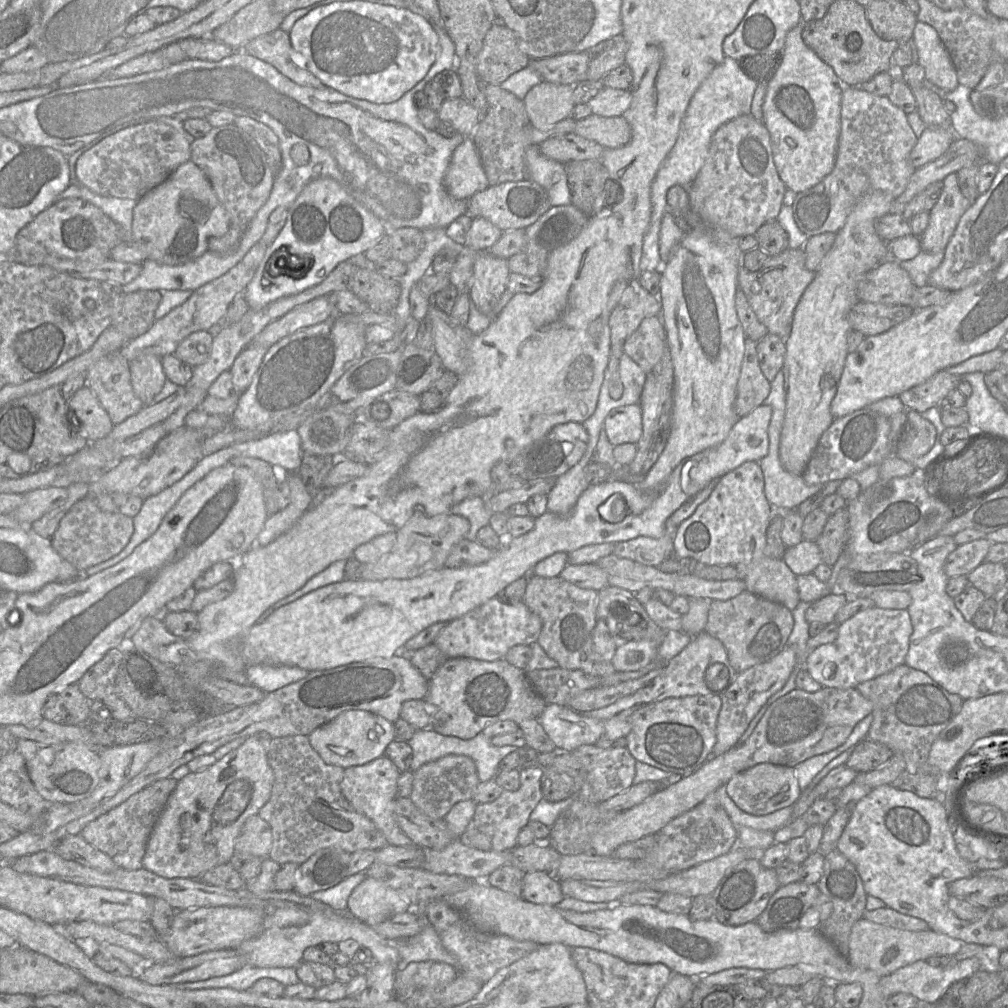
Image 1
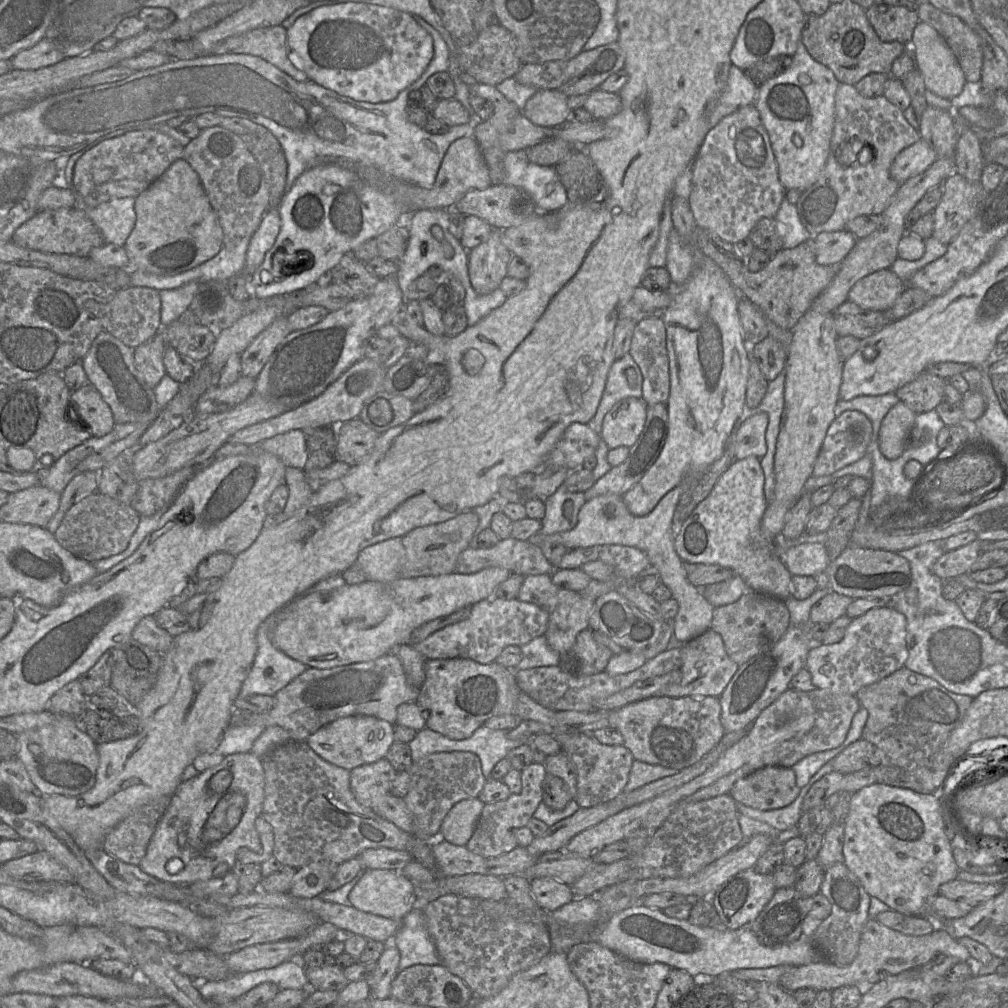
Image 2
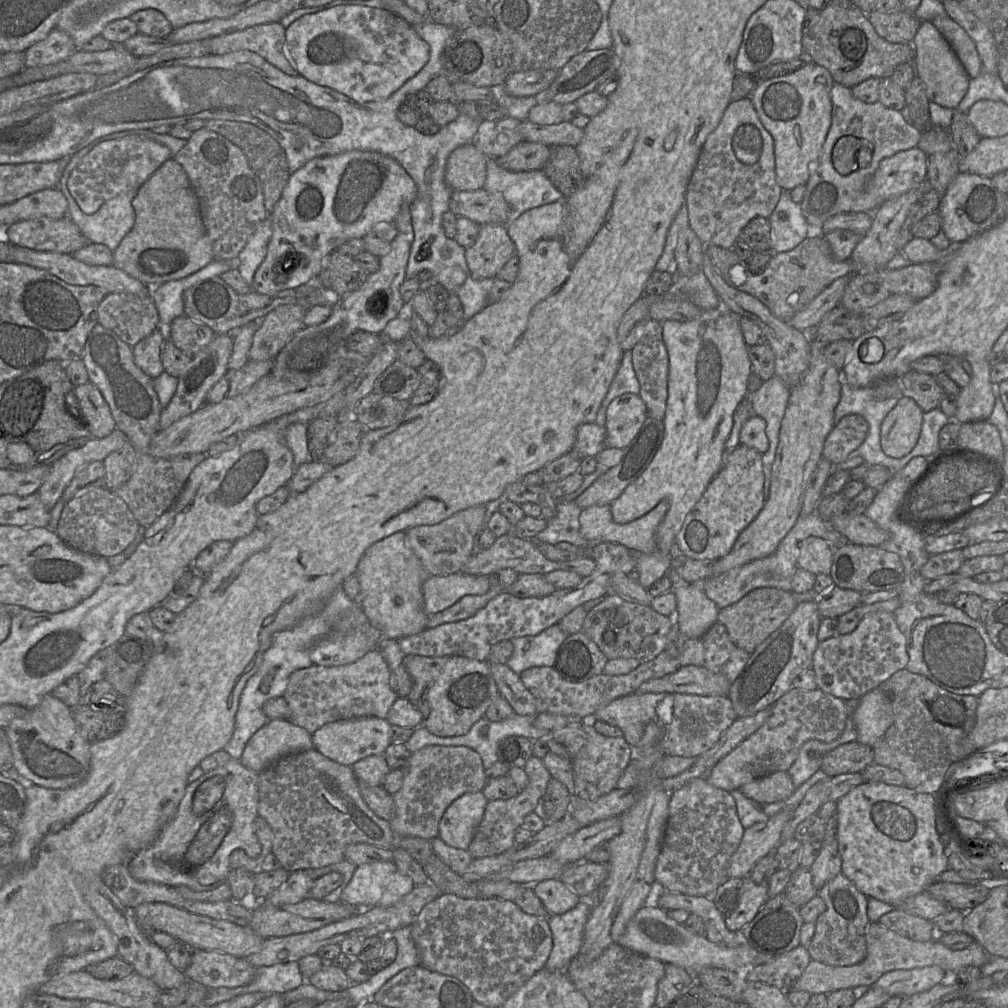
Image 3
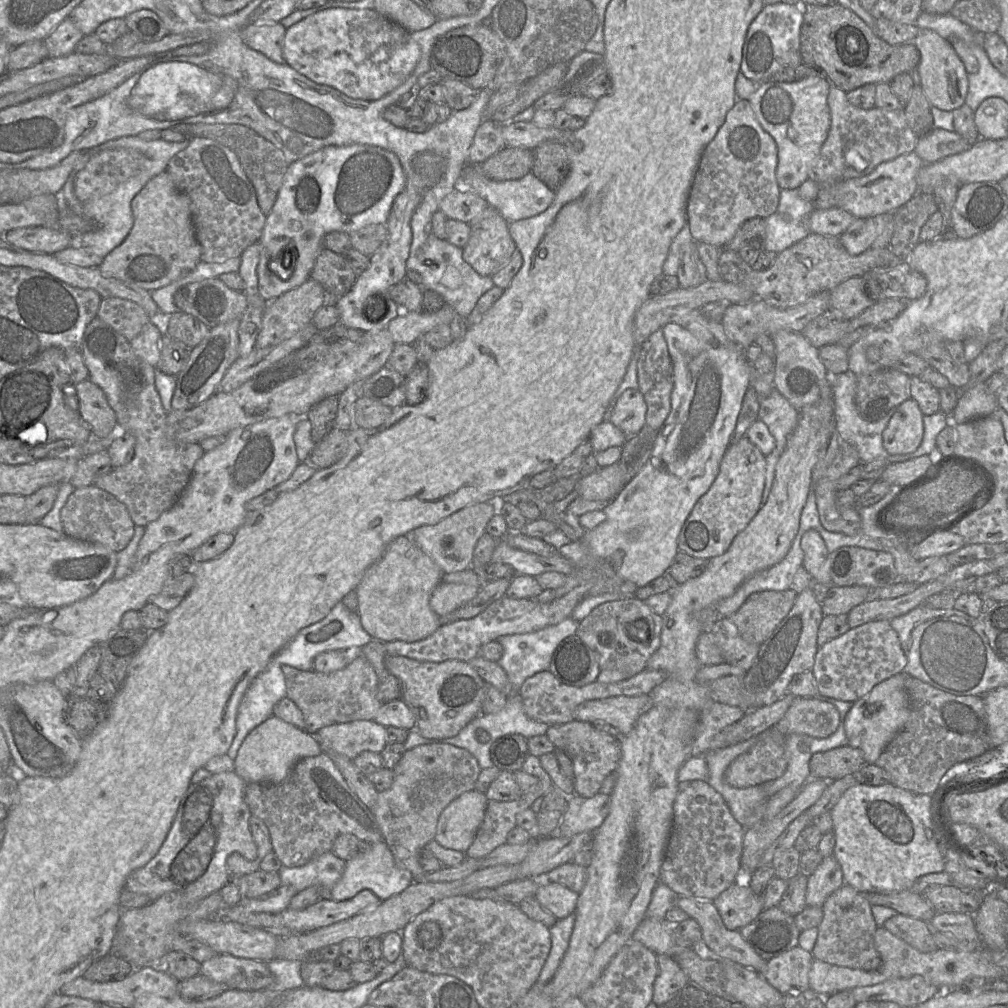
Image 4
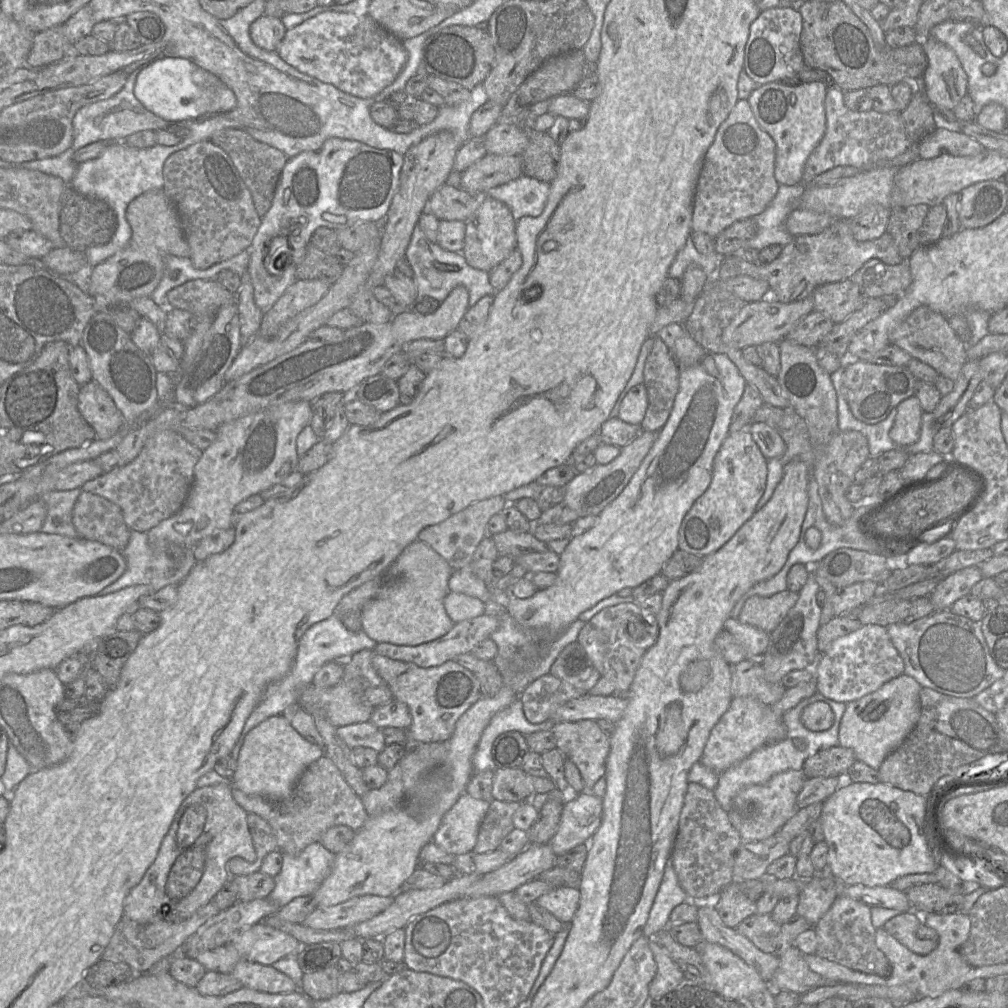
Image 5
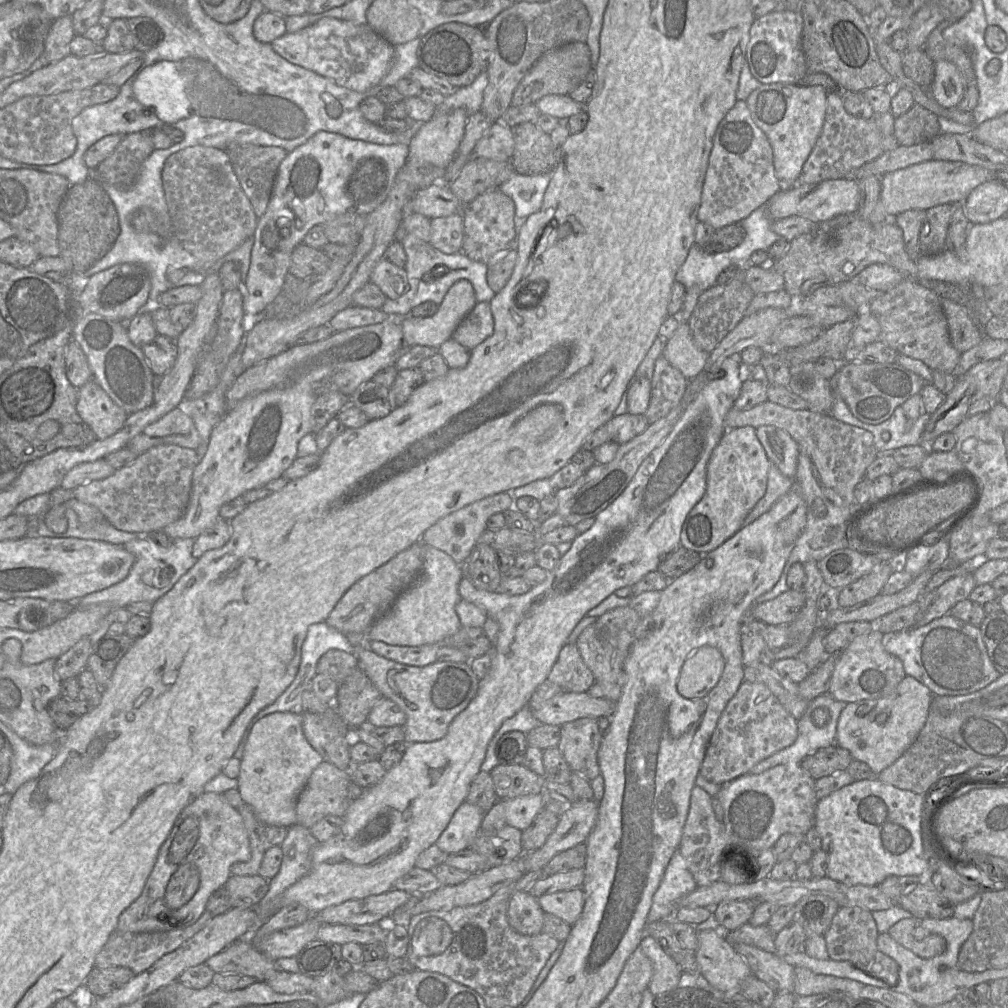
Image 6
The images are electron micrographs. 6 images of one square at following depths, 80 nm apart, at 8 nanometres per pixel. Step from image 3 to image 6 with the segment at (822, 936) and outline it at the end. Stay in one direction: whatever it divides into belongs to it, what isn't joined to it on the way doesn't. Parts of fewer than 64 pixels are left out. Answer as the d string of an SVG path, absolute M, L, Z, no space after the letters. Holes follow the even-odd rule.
M840 907L823 936L829 959L850 962L867 975L893 986L899 979L899 966L895 960L878 950L878 935L877 926L870 911L859 907Z

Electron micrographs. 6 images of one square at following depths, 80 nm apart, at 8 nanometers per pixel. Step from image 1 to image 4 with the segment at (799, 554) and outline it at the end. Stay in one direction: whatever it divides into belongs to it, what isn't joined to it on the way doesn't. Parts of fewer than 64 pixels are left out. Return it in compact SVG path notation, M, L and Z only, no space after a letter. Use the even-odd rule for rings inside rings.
M813 529L806 531L801 539L801 549L804 554L802 567L808 571L814 583L832 586L829 552L821 535Z

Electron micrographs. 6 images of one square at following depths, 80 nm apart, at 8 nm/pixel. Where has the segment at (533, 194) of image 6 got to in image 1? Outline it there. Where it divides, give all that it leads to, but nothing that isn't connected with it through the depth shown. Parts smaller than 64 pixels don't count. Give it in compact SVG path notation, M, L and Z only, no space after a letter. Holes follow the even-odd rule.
M539 145L527 148L525 164L528 179L546 190L551 207L572 204L565 164L544 156Z

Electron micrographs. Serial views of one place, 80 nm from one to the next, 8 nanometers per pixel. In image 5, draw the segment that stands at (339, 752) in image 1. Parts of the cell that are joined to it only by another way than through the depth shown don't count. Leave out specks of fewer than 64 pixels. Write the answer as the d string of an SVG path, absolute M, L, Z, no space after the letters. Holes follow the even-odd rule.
M370 721L348 724L337 727L337 735L353 749L369 747L380 753L386 746L382 729Z

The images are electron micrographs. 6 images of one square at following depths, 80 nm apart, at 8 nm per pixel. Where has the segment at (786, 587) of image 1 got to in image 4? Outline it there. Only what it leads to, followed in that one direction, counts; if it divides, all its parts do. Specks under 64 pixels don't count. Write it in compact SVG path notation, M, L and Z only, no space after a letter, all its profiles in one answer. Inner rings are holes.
M745 435L730 444L715 480L698 499L681 528L677 540L678 551L706 560L724 554L736 535L746 528L762 507L765 470L765 456Z

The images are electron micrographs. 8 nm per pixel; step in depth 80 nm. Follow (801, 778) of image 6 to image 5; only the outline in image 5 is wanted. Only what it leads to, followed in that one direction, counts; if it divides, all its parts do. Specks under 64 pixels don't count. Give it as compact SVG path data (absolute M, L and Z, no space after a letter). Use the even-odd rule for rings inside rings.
M787 770L774 775L763 784L749 785L738 792L727 813L730 822L739 832L743 845L775 835L800 810L796 800L806 780L803 770Z

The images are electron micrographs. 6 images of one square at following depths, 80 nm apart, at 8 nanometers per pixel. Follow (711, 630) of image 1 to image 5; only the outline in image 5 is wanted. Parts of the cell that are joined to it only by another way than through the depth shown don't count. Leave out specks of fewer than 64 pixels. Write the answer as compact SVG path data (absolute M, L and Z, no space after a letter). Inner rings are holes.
M790 590L772 596L752 596L743 605L738 621L770 633L786 617L798 597L798 592Z

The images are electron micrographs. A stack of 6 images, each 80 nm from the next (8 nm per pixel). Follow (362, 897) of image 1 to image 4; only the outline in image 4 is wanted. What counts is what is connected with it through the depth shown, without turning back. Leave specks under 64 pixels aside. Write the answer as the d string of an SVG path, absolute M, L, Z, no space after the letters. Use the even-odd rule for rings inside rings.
M384 840L369 844L371 845L366 851L357 855L355 858L346 861L342 877L331 890L331 900L349 900L363 890L370 890L381 901L385 901L402 892L413 882L411 873L406 869L400 868L396 864L394 857Z

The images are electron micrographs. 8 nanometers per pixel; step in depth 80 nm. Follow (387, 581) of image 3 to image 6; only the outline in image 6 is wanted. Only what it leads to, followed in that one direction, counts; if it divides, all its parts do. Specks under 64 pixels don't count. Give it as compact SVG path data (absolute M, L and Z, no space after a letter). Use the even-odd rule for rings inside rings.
M424 544L424 564L419 579L403 591L392 607L367 631L368 638L395 646L439 643L462 627L455 607L462 599L458 587L464 577L462 566L447 553Z

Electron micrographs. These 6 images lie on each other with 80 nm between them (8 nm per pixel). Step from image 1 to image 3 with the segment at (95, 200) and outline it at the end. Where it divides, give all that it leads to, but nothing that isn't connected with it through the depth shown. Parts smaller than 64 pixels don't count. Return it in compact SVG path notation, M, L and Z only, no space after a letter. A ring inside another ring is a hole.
M59 183L58 188L68 201L68 216L80 229L89 243L100 243L114 251L123 238L132 230L135 211L132 200L138 189L120 193L104 202L92 213L84 213L70 193L67 183Z

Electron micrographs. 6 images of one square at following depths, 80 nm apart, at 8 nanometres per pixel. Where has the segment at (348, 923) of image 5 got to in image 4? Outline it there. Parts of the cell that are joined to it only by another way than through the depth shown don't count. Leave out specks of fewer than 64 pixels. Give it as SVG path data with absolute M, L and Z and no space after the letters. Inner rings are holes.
M363 890L344 901L319 899L302 910L287 908L279 915L295 934L308 933L351 918L382 901L370 890Z

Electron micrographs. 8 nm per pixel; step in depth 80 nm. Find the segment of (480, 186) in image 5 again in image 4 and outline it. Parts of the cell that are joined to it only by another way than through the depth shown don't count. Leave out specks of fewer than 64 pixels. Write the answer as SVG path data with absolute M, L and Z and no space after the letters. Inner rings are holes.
M505 147L478 166L488 178L506 181L517 180L531 173L533 162L532 150Z

